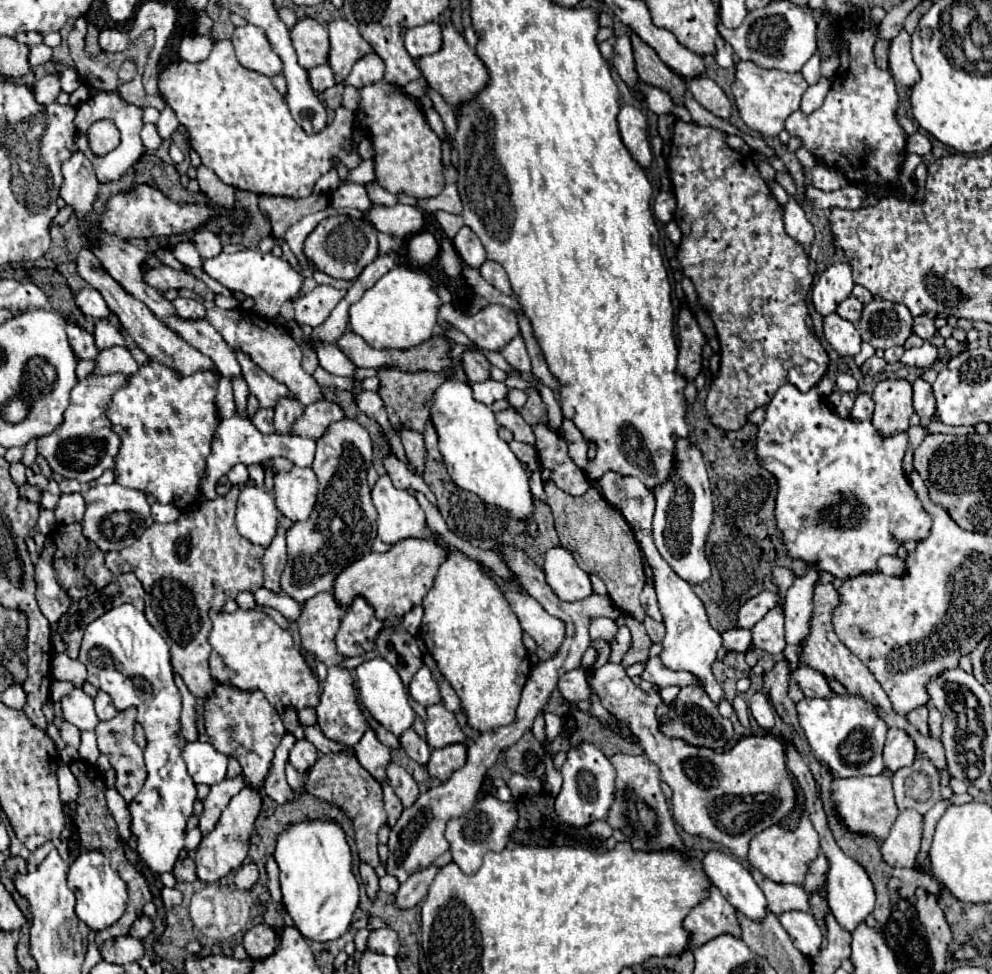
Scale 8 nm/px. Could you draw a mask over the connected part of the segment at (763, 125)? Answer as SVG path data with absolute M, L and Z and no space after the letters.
M740 61L736 65L736 81L732 93L742 121L762 137L778 137L784 129L784 121L800 109L800 99L806 93L808 83L800 73L782 73L756 67L752 61Z

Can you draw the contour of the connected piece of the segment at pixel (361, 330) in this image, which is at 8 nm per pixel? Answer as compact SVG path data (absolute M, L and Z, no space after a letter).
M396 265L350 307L350 329L372 349L408 351L434 335L438 325L438 307L440 299L432 289L432 277L422 269Z

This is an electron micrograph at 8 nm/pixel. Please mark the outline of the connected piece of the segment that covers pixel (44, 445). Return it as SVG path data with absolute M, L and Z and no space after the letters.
M88 375L78 381L72 389L70 405L64 413L64 421L44 437L38 437L38 453L46 457L52 471L62 475L64 479L78 479L80 483L88 483L98 479L108 467L114 467L114 457L118 453L120 439L112 431L110 421L106 419L106 409L112 393L126 383L126 375Z

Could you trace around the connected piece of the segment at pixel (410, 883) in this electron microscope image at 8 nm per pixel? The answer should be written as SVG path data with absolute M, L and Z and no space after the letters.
M430 865L428 869L412 873L408 877L408 881L398 887L394 905L398 909L412 909L412 907L416 907L422 901L422 897L426 895L426 891L428 891L432 879L436 877L436 873L438 873L438 869L434 865Z

